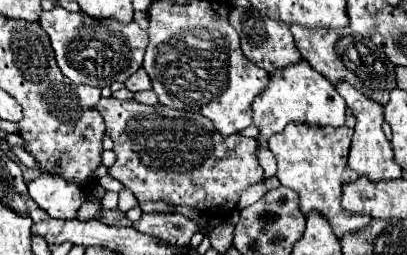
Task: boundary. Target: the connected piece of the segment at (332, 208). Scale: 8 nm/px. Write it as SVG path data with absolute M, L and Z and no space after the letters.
M290 122L282 132L268 138L268 148L274 152L278 162L276 178L280 180L280 184L298 192L300 210L304 214L308 214L310 210L322 212L328 218L338 238L342 238L346 232L360 230L370 222L368 214L344 212L340 206L342 184L346 182L346 176L344 176L346 156L350 150L352 134L354 130L348 126L326 128L326 126L308 126L304 122Z

